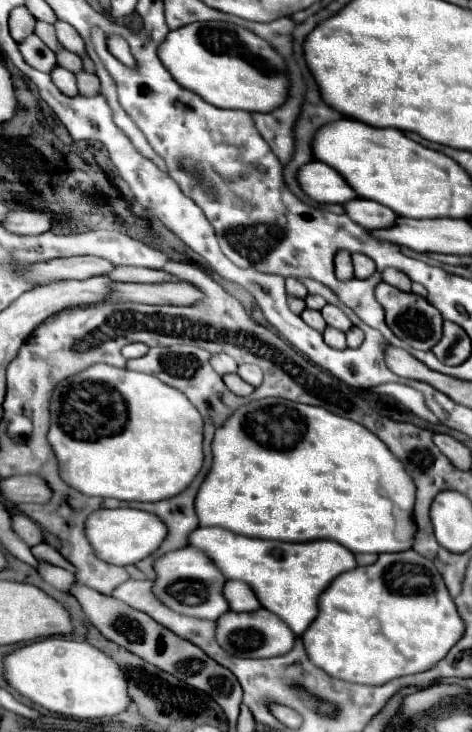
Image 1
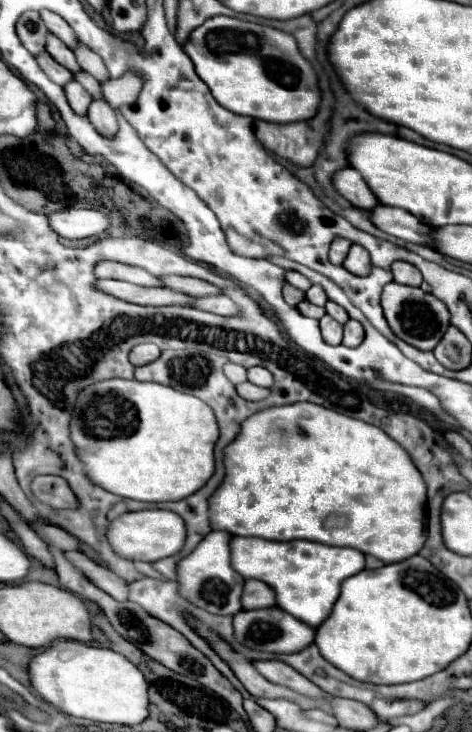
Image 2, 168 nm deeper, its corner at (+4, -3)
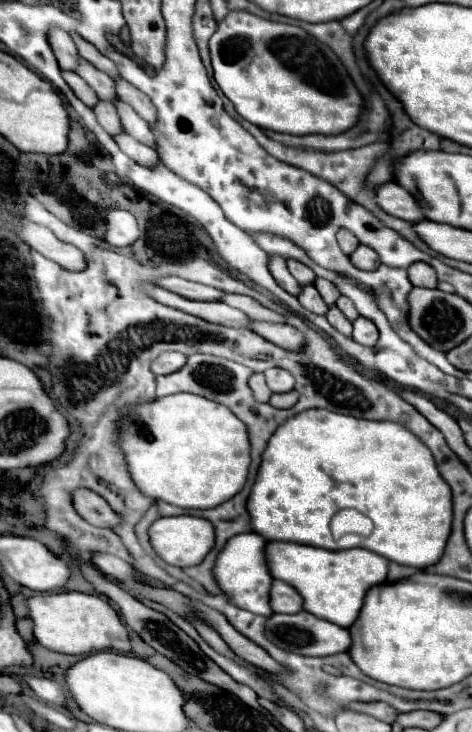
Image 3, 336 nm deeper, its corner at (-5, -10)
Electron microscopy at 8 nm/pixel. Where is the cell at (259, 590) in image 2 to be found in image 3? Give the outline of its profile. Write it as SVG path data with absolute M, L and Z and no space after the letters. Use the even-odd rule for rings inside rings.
M274 580L272 582L272 588L270 588L270 606L272 606L272 612L278 612L278 614L294 614L294 612L300 612L302 610L302 598L286 582Z

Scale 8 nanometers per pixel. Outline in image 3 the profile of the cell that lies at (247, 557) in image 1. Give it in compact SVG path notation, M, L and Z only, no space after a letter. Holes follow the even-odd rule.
M268 542L264 556L270 576L274 580L290 584L296 588L296 592L300 592L306 612L344 628L348 628L358 618L366 590L374 584L384 582L388 572L388 560L366 548L330 552L324 548L294 542Z

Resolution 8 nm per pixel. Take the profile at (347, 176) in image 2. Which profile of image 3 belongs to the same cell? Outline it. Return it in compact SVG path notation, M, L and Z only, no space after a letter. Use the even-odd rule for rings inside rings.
M386 182L376 188L376 204L390 216L414 222L422 220L422 212L418 212L418 204L414 204L414 198L400 188L396 182Z

